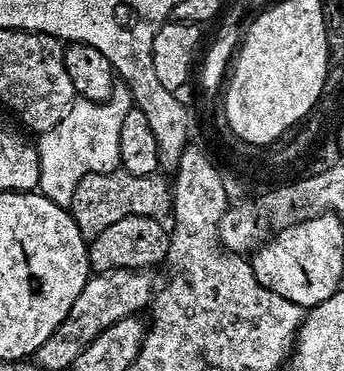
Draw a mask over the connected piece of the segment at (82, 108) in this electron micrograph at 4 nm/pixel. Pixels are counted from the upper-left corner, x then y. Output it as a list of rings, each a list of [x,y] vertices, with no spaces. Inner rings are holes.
[[[114,82],[109,99],[96,103],[90,99],[74,98],[71,109],[55,125],[55,129],[40,132],[35,146],[39,153],[40,194],[46,195],[55,205],[68,208],[75,197],[75,185],[91,173],[111,173],[121,167],[119,133],[127,113],[134,107],[133,94],[127,84]]]

